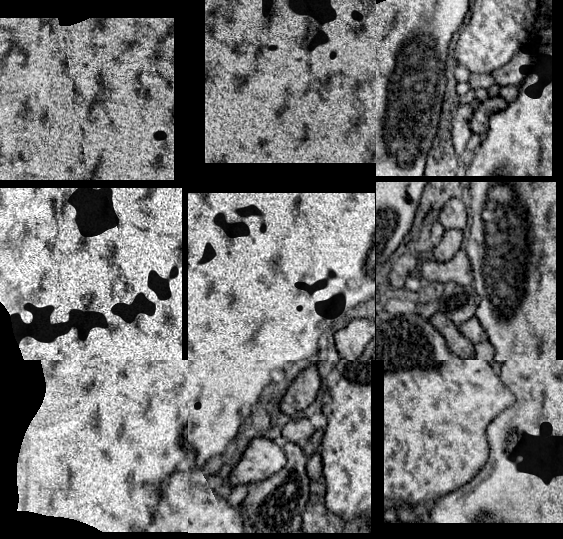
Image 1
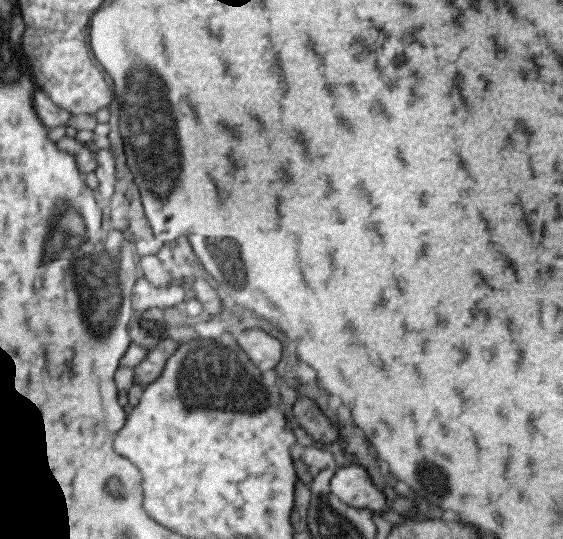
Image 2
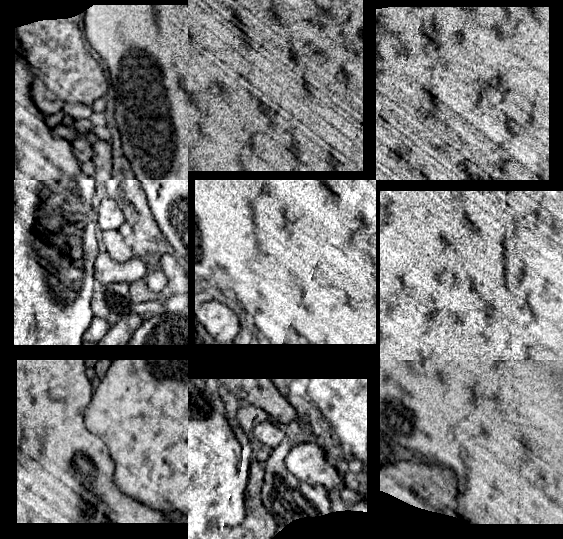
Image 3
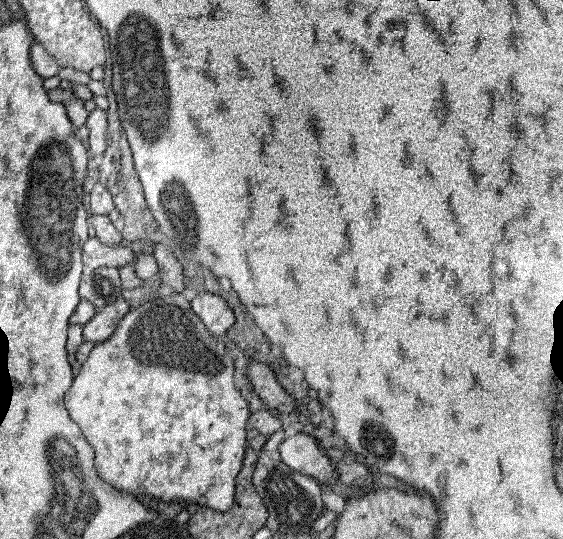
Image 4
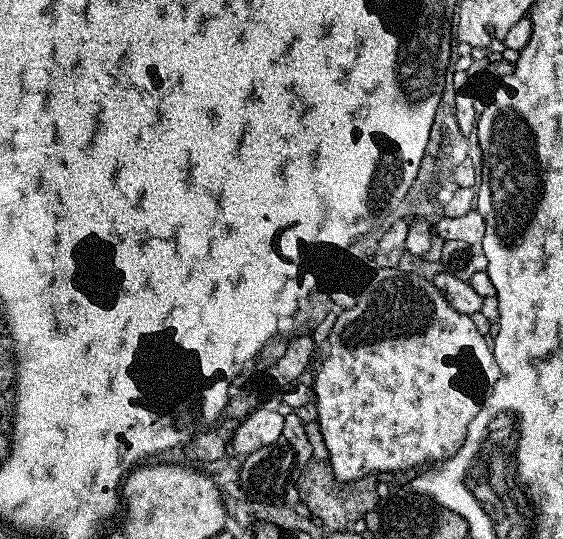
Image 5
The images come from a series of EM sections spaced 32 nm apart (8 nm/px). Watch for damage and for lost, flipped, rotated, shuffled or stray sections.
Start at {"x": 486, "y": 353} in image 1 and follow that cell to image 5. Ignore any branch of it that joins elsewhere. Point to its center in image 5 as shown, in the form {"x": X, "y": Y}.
{"x": 490, "y": 305}

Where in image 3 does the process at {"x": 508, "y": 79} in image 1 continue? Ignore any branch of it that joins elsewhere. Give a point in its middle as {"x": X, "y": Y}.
{"x": 49, "y": 104}

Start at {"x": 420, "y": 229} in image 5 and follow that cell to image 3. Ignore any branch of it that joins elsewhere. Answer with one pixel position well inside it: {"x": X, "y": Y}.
{"x": 157, "y": 281}

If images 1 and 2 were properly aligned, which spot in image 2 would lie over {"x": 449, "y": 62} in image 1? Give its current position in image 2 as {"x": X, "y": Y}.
{"x": 113, "y": 100}

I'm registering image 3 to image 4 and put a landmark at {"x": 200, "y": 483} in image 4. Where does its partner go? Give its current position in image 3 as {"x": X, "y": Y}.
{"x": 197, "y": 527}

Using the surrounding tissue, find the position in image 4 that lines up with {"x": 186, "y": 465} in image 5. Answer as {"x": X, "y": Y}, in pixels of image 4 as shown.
{"x": 378, "y": 492}

